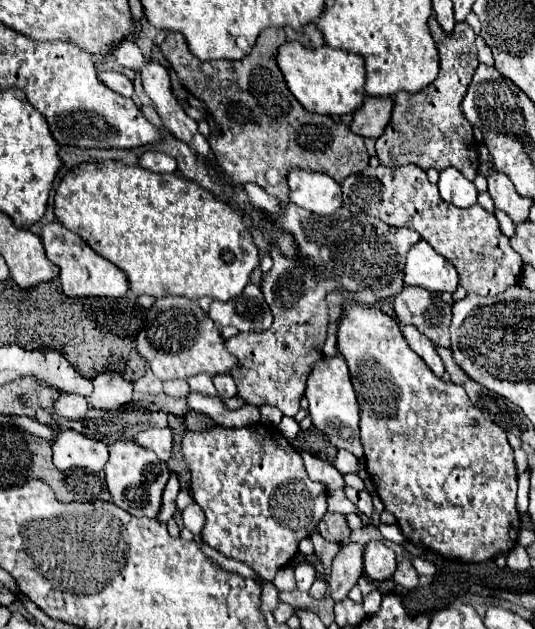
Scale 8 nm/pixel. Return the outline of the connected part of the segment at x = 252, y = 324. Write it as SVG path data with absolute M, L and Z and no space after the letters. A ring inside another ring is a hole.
M253 282L247 284L239 298L227 302L213 300L209 316L217 326L235 326L241 332L261 332L273 322L263 292Z

